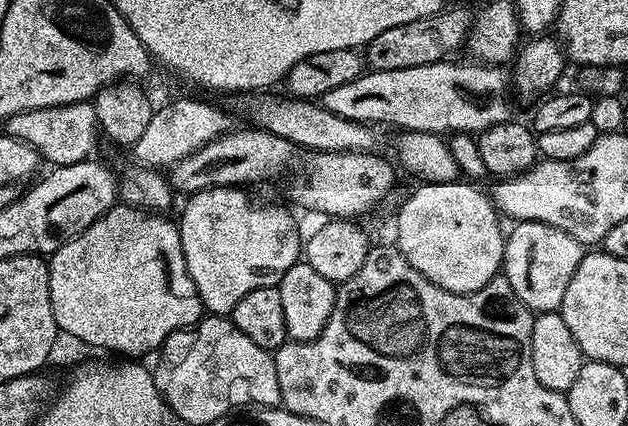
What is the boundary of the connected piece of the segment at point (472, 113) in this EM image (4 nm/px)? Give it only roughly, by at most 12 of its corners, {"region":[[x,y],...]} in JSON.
{"region":[[505,67],[366,70],[320,103],[403,132],[511,119]]}

